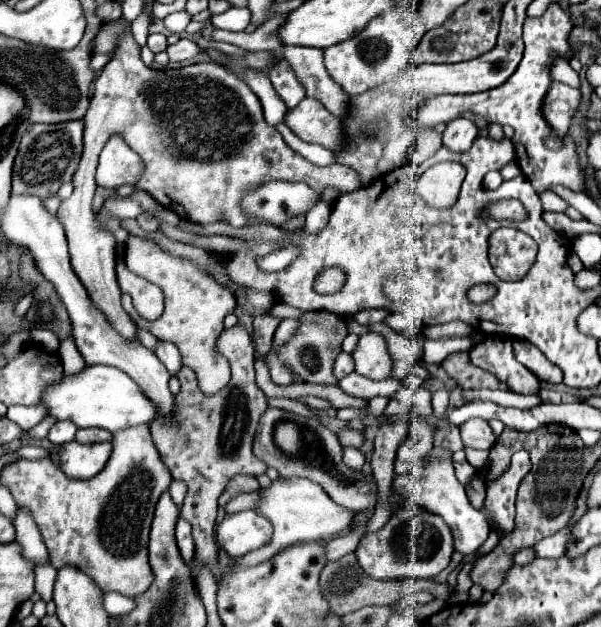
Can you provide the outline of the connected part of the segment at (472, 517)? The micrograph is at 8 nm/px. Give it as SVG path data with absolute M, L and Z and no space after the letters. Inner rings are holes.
M433 447L433 451L427 453L427 459L423 459L423 469L421 469L419 477L409 477L409 475L395 477L393 487L403 493L409 493L413 497L413 501L423 505L433 515L441 515L441 519L451 527L455 551L461 555L471 555L475 551L475 547L479 547L487 539L489 525L487 525L485 517L477 509L473 509L473 505L469 503L469 499L465 495L465 487L455 479L451 455L453 455L451 449Z

